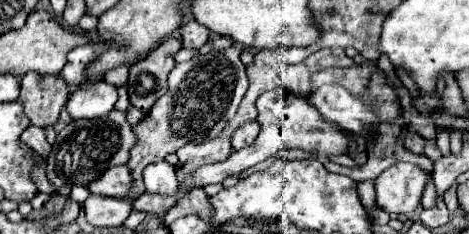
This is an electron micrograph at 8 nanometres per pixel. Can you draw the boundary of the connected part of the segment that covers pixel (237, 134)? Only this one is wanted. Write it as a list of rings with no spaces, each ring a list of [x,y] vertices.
[[[251,120],[251,122],[243,124],[243,126],[239,126],[239,128],[233,132],[233,136],[231,136],[233,150],[241,150],[241,148],[253,144],[255,138],[257,138],[257,134],[259,134],[259,130],[261,130],[261,126],[259,126],[257,120]]]

